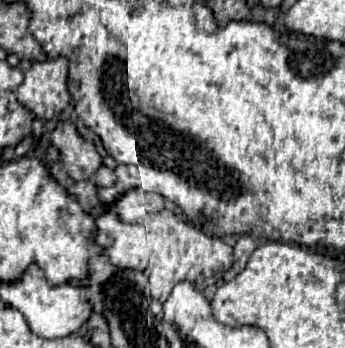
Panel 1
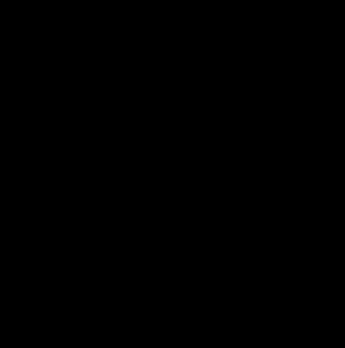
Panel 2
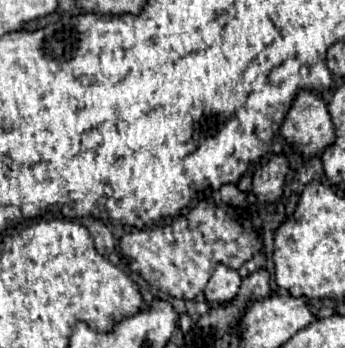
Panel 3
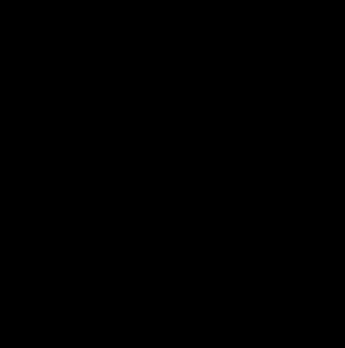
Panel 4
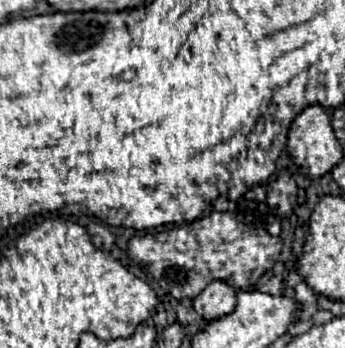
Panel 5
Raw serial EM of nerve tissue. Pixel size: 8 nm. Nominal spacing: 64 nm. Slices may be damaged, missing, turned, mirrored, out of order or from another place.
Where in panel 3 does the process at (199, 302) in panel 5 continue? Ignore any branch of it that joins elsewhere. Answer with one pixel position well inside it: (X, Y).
(224, 284)

